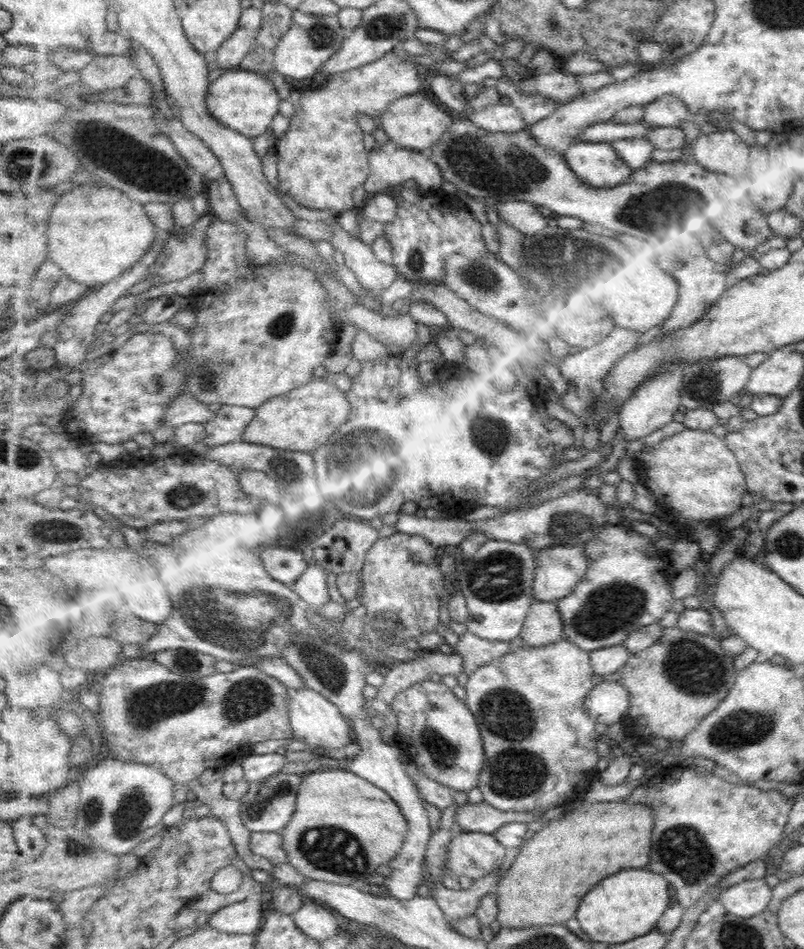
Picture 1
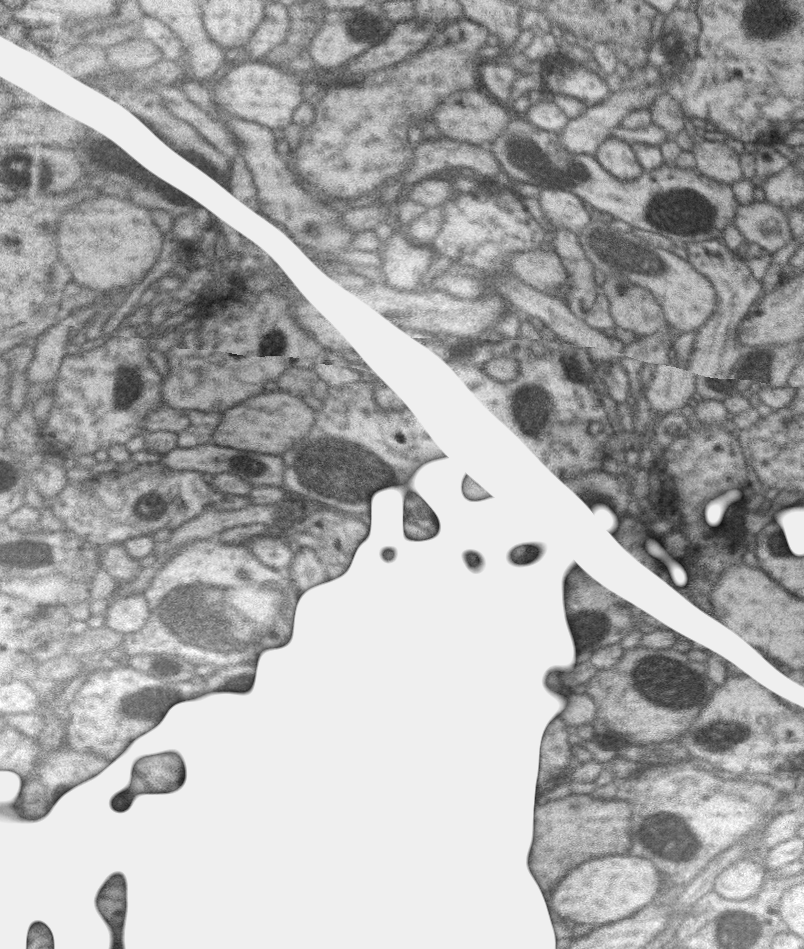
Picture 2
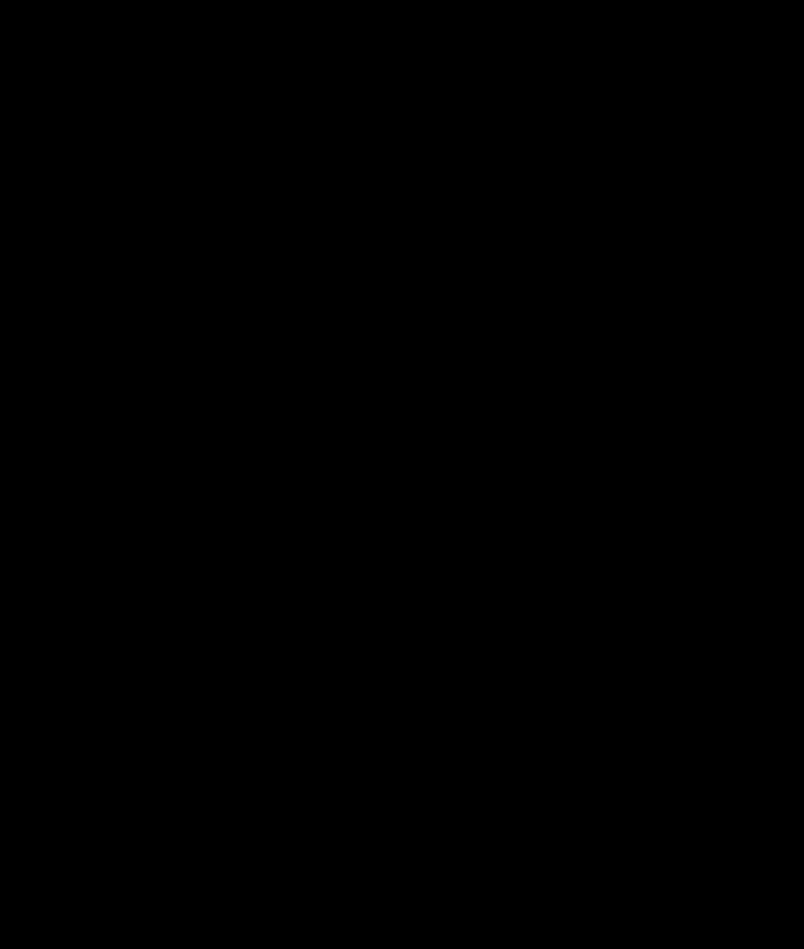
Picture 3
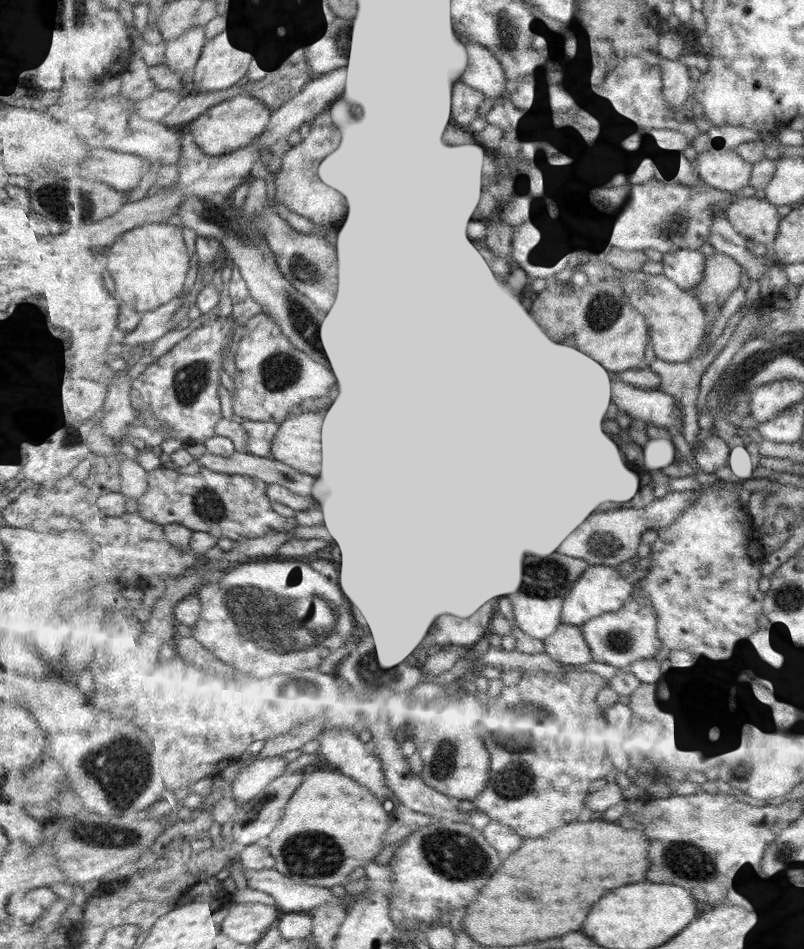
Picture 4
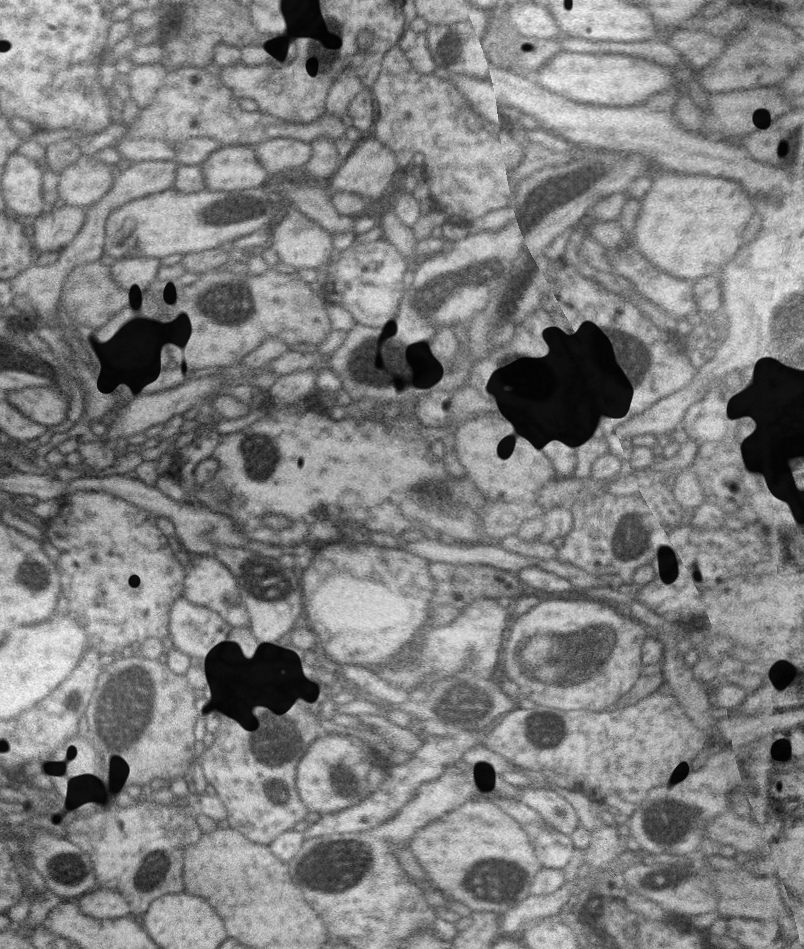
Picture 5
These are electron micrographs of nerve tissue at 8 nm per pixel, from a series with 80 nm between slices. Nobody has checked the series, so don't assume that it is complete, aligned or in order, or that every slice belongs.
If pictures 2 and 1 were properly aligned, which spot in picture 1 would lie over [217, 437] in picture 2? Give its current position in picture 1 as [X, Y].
[256, 432]

